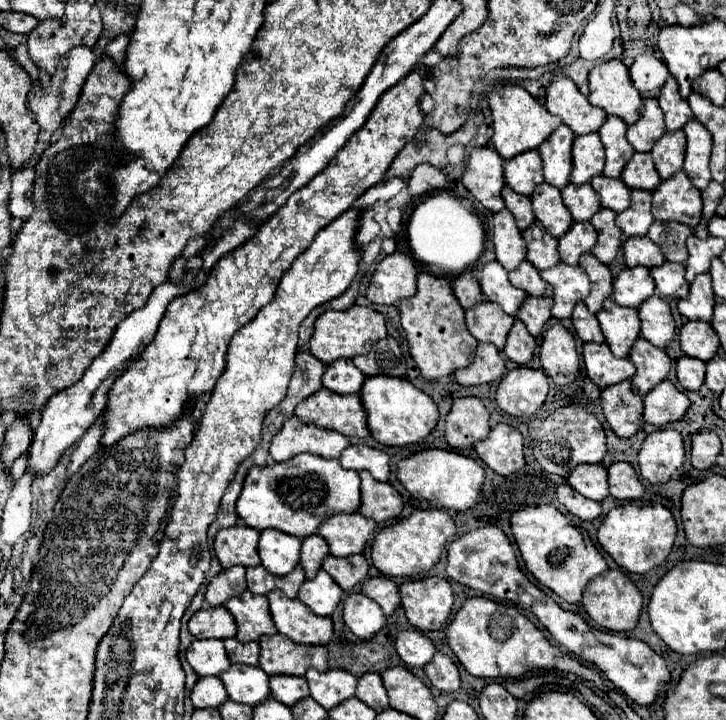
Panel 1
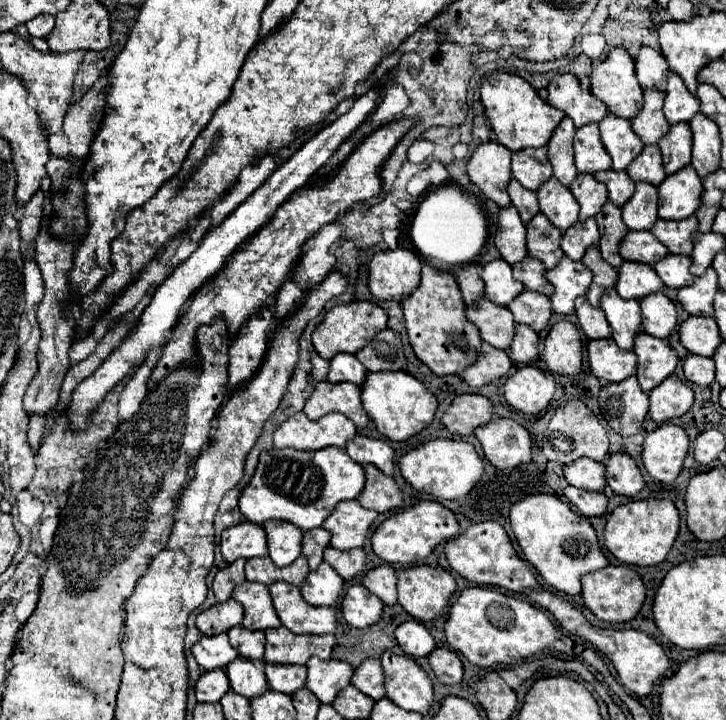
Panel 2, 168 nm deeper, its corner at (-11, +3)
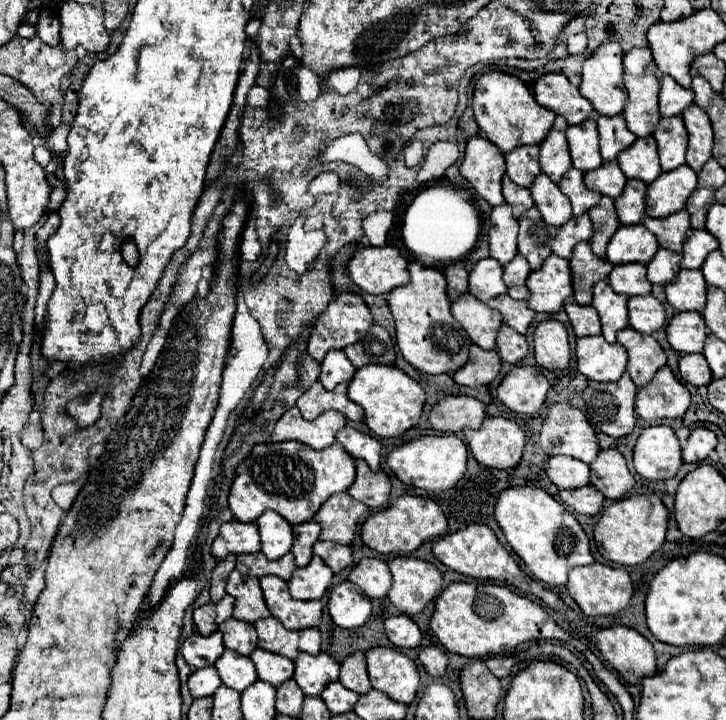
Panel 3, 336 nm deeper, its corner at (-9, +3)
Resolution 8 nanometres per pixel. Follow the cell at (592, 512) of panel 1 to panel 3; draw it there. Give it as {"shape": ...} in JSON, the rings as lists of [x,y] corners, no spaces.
{"shape":[[[591,485],[579,487],[579,489],[571,489],[571,491],[559,491],[561,501],[575,513],[583,513],[583,515],[595,515],[599,513],[605,497],[593,489]]]}

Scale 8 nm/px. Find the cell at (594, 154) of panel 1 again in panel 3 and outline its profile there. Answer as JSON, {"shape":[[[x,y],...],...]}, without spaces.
{"shape":[[[587,117],[587,121],[583,121],[579,125],[567,127],[567,141],[569,141],[571,159],[573,159],[575,169],[591,171],[603,163],[603,159],[599,155],[597,123],[593,117]]]}

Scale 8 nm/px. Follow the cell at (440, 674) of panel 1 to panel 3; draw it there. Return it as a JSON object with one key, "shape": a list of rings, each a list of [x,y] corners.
{"shape":[[[429,645],[429,647],[421,647],[419,649],[419,661],[421,665],[425,667],[425,671],[431,675],[431,677],[441,677],[445,673],[445,667],[447,667],[447,657],[445,653],[435,647],[435,645]]]}

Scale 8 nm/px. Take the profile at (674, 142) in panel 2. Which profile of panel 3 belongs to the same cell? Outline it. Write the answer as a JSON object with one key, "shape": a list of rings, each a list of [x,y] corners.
{"shape":[[[663,117],[653,133],[659,149],[661,169],[673,171],[685,163],[685,151],[687,151],[687,133],[681,117]]]}

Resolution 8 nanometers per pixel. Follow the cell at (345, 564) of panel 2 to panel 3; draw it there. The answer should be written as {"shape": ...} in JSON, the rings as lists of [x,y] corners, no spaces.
{"shape":[[[317,541],[317,545],[313,545],[313,553],[319,555],[325,561],[325,565],[331,567],[333,573],[339,573],[353,565],[351,549],[347,545],[339,545],[331,541]]]}

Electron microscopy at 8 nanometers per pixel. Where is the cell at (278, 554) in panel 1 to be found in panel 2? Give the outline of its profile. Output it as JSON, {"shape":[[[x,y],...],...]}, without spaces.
{"shape":[[[269,521],[263,525],[267,531],[269,557],[277,567],[291,565],[301,555],[303,531],[285,521]]]}

